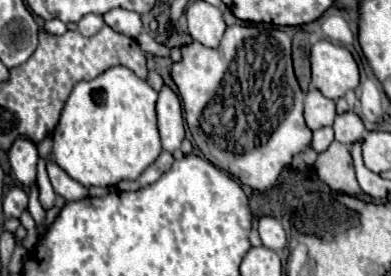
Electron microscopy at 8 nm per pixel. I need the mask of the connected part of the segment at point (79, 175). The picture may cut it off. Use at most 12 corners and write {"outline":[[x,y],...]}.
{"outline":[[125,66],[79,82],[53,160],[87,188],[161,154],[157,92]]}

